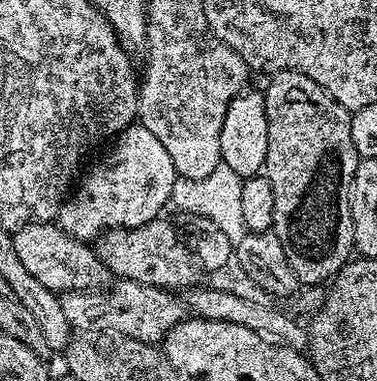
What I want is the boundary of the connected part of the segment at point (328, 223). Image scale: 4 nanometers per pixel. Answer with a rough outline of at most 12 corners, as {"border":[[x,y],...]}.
{"border":[[306,74],[263,89],[275,232],[301,285],[354,252],[352,118]]}

